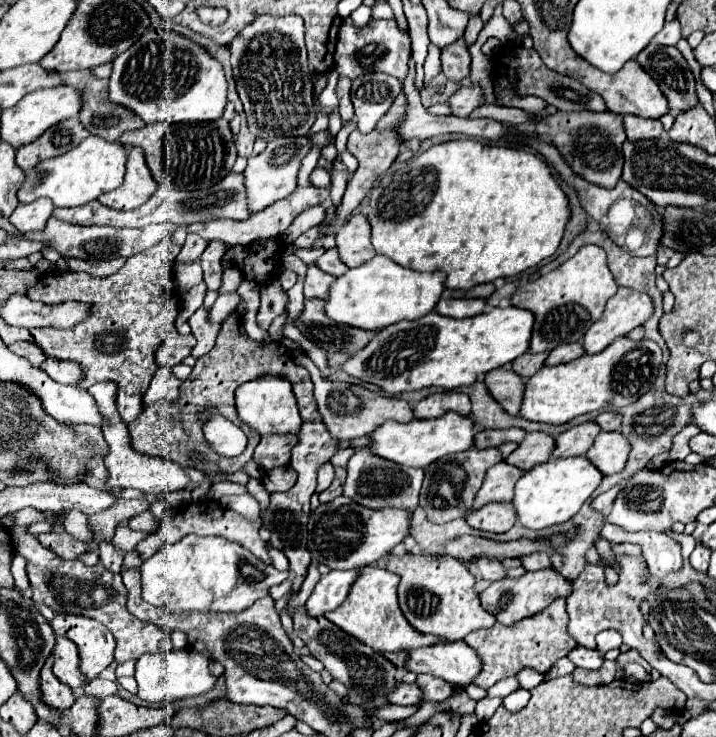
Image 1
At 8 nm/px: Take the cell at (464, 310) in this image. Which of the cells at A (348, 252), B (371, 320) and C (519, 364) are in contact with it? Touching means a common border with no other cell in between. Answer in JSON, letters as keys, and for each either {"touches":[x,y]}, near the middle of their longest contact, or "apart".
{"A":"apart","B":{"touches":[438,301]},"C":"apart"}

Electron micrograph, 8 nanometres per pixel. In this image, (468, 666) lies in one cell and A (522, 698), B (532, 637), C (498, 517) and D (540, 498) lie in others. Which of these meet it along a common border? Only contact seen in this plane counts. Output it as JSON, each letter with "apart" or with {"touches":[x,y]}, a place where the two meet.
{"A":"apart","B":{"touches":[476,655]},"C":"apart","D":"apart"}

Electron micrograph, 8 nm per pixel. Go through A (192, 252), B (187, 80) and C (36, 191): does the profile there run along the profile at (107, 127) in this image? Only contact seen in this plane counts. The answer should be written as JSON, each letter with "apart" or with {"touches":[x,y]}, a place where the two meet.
{"A":"apart","B":{"touches":[123,105]},"C":{"touches":[103,138]}}

